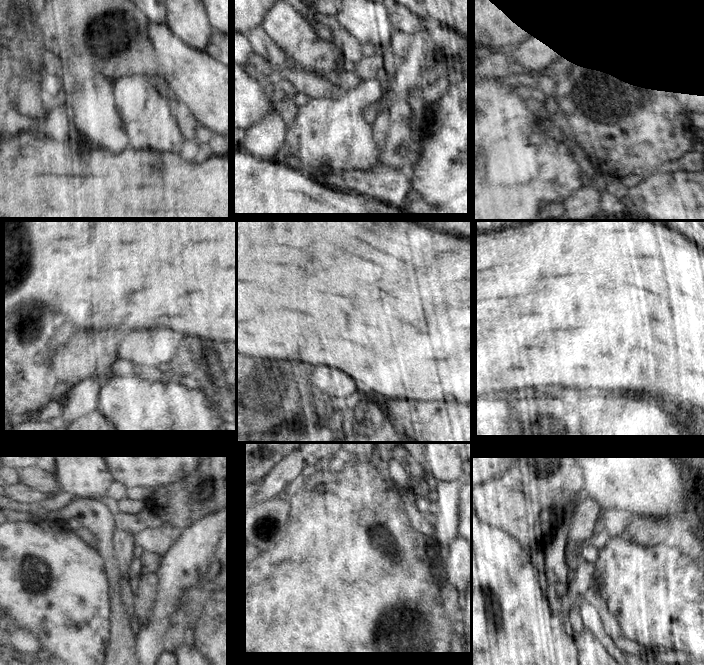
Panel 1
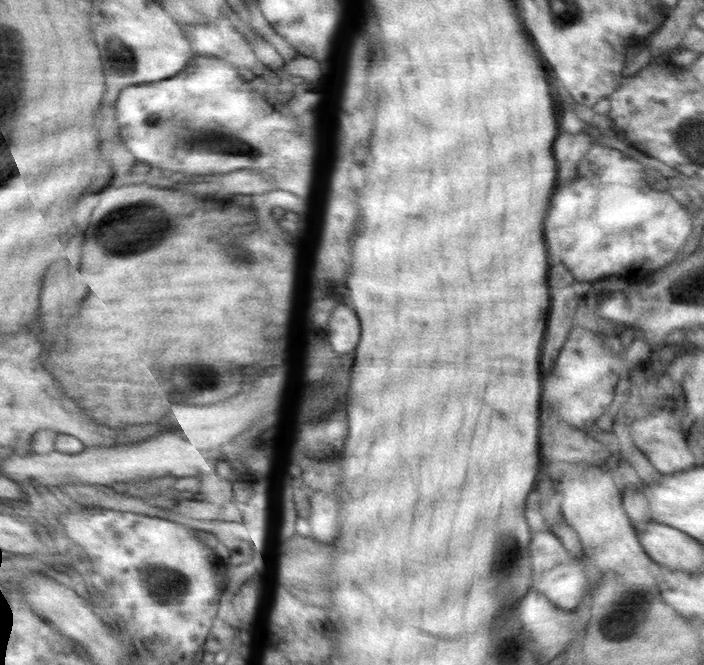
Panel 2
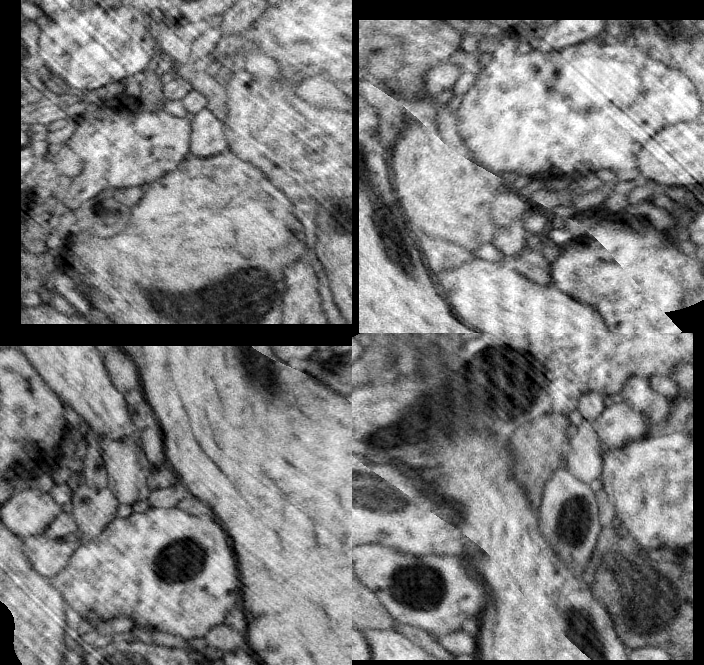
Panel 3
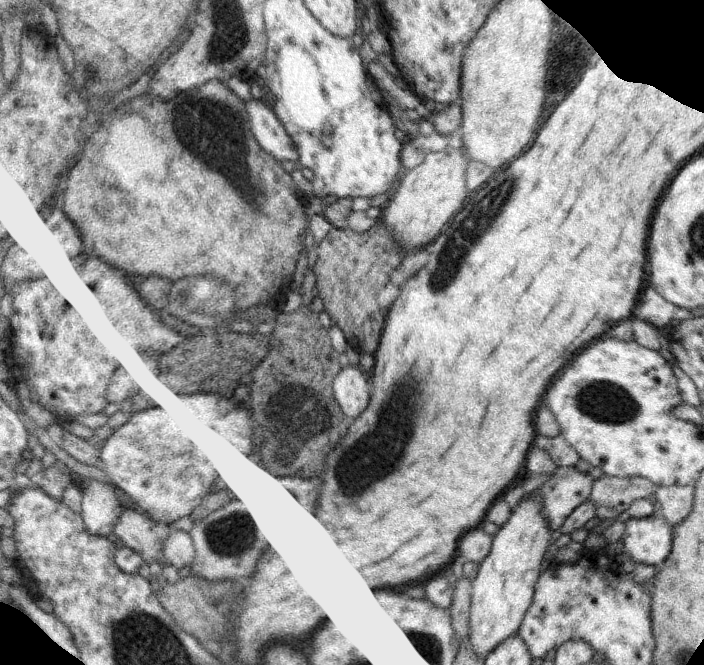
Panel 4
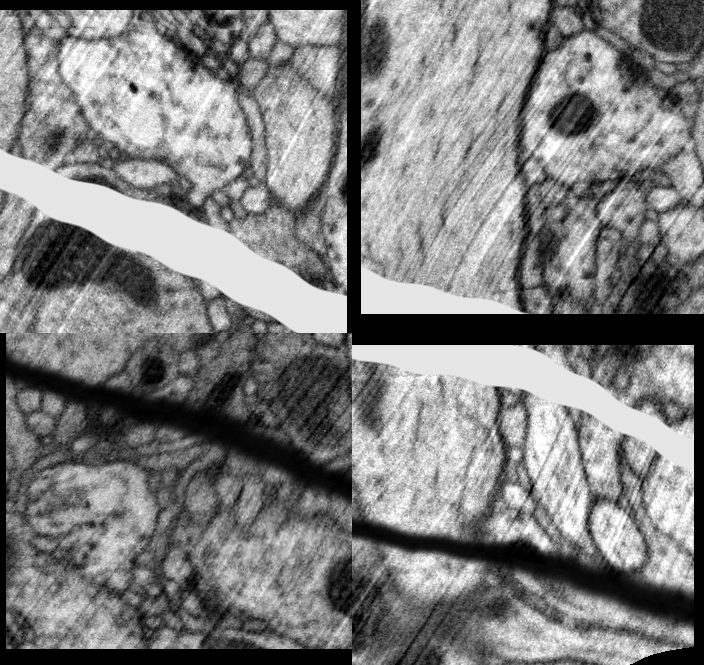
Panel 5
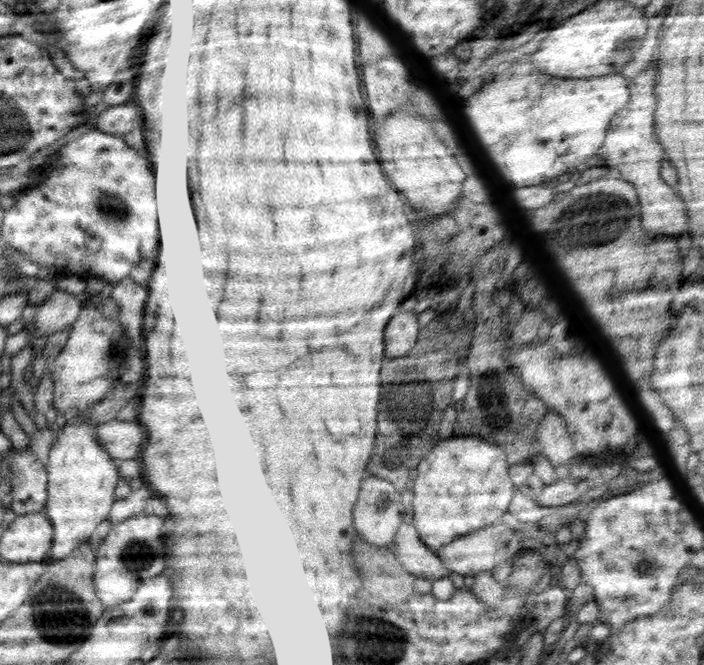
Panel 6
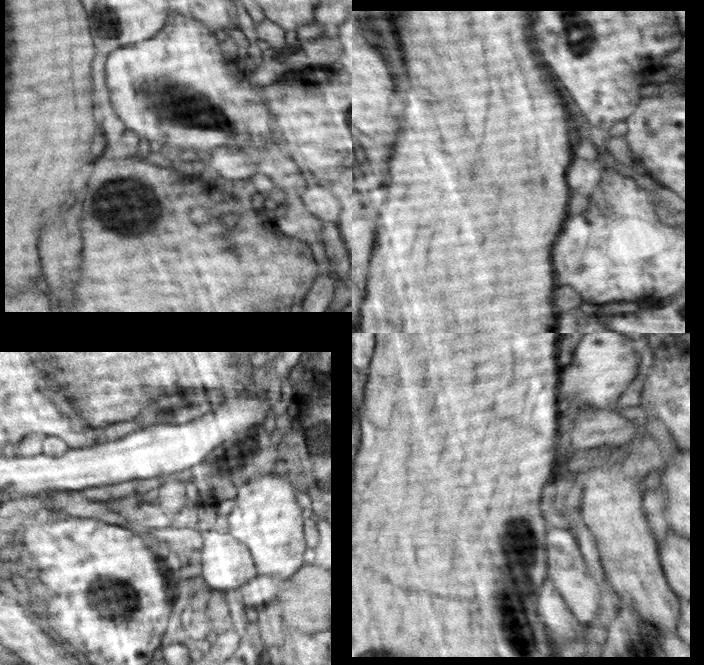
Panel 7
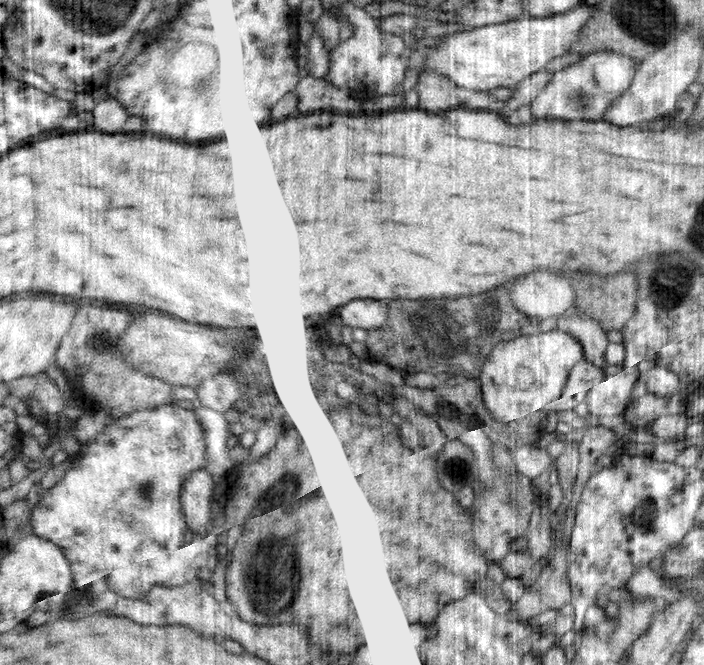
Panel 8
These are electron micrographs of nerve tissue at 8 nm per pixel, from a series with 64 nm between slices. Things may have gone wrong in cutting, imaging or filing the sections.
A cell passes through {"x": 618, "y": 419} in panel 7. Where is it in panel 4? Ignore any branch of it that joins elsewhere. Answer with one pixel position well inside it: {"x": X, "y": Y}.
{"x": 474, "y": 544}

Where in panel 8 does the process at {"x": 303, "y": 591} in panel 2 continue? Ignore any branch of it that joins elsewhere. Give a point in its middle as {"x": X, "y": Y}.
{"x": 610, "y": 297}

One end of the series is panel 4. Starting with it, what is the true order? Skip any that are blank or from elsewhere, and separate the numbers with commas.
4, 3, 5, 6, 8, 1, 2, 7

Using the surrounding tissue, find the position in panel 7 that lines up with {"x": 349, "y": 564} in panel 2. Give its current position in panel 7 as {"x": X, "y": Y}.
{"x": 361, "y": 553}

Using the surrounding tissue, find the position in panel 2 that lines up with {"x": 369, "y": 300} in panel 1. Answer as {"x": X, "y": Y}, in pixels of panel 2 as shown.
{"x": 450, "y": 308}

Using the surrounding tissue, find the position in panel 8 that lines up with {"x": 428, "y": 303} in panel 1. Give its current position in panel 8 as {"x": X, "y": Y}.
{"x": 219, "y": 214}

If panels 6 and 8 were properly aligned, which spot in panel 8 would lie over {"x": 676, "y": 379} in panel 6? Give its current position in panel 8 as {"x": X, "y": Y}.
{"x": 468, "y": 621}

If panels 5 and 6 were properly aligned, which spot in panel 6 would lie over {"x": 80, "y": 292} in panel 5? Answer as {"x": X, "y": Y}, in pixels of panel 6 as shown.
{"x": 573, "y": 255}

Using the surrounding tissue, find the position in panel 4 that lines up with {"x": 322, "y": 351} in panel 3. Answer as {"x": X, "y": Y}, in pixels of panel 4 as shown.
{"x": 349, "y": 359}

